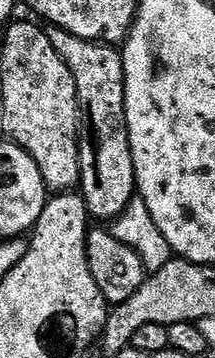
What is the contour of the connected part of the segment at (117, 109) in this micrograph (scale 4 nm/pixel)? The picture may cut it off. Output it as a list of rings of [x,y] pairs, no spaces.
[[[47,26],[46,32],[49,44],[57,48],[57,56],[65,60],[79,93],[79,186],[87,205],[87,213],[92,219],[100,218],[103,221],[100,223],[110,224],[117,216],[121,216],[121,212],[125,212],[125,208],[129,208],[137,196],[135,165],[131,155],[131,141],[127,135],[123,55],[114,45],[81,40],[81,36],[73,36],[60,26]]]

